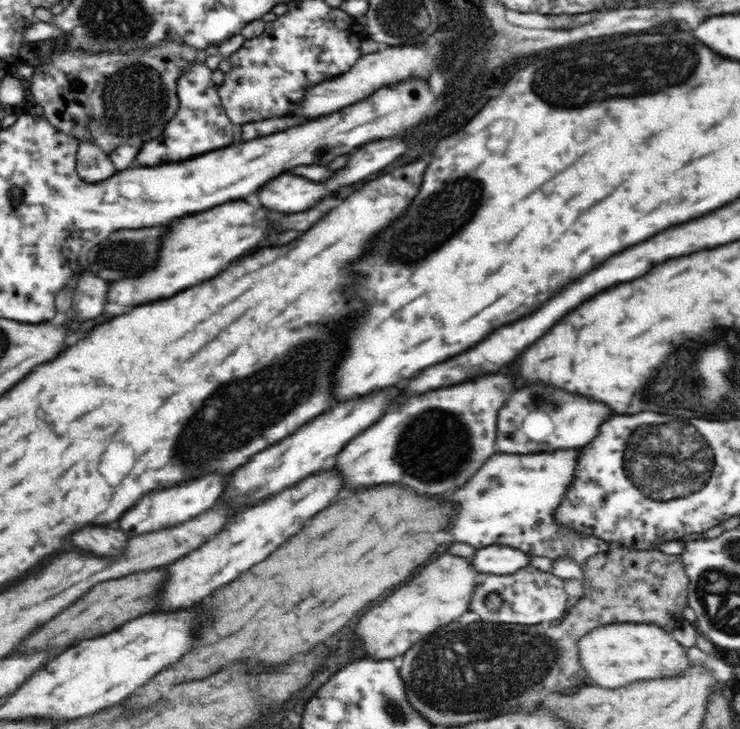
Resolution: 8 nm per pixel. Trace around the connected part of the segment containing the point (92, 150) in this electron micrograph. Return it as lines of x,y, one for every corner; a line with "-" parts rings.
80,141
75,157
77,173
87,182
101,181
118,172
109,155
92,141

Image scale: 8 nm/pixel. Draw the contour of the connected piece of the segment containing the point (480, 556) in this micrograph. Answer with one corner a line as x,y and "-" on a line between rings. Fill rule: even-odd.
491,544
476,549
471,563
476,571
507,575
520,567
530,565
529,556
516,548

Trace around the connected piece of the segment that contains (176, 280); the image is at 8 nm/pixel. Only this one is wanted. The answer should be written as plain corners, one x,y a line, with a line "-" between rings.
244,200
224,202
206,212
186,216
170,226
160,250
158,266
140,278
114,282
114,288
110,288
110,302
124,306
146,304
146,300
158,300
158,296
166,296
166,292
178,292
178,288
190,288
190,284
198,284
198,280
210,280
210,276
220,274
234,260
254,248
266,236
268,226
268,208
252,208
252,204

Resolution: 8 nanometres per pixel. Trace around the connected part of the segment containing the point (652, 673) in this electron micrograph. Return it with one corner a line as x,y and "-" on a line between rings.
652,622
608,624
599,627
602,632
590,632
582,644
581,664
596,685
615,689
627,684
682,675
692,666
686,648
678,644
664,628

